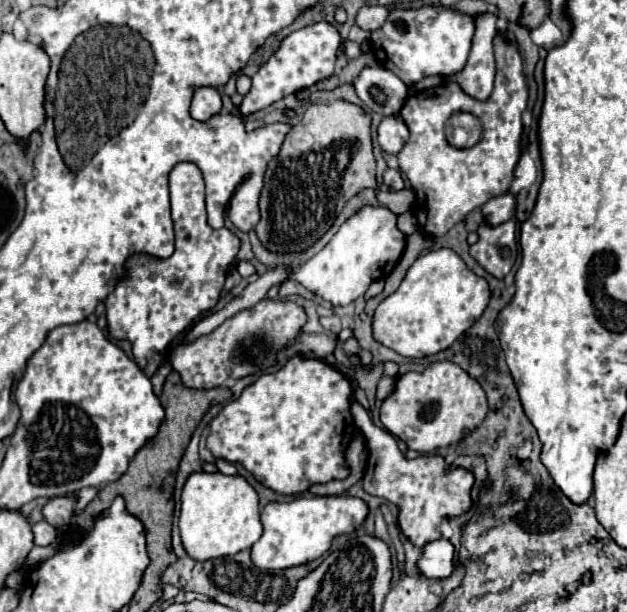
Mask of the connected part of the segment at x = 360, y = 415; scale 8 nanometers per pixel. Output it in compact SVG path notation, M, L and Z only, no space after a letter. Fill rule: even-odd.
M354 402L350 408L356 426L362 430L368 448L368 460L364 468L364 490L372 496L386 498L388 502L400 508L400 528L402 532L422 548L428 540L440 538L436 526L446 516L460 516L472 504L470 488L472 488L472 472L462 468L450 468L442 456L418 456L414 460L406 460L404 454L398 450L396 440L386 430L372 424L368 412Z

